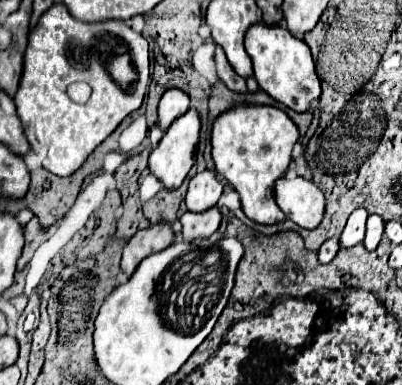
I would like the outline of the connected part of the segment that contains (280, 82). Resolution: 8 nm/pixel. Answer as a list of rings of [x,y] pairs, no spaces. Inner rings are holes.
[[[255,23],[245,35],[245,49],[253,61],[253,75],[263,91],[293,111],[307,111],[309,103],[321,95],[321,81],[311,59],[311,49],[281,25]]]

